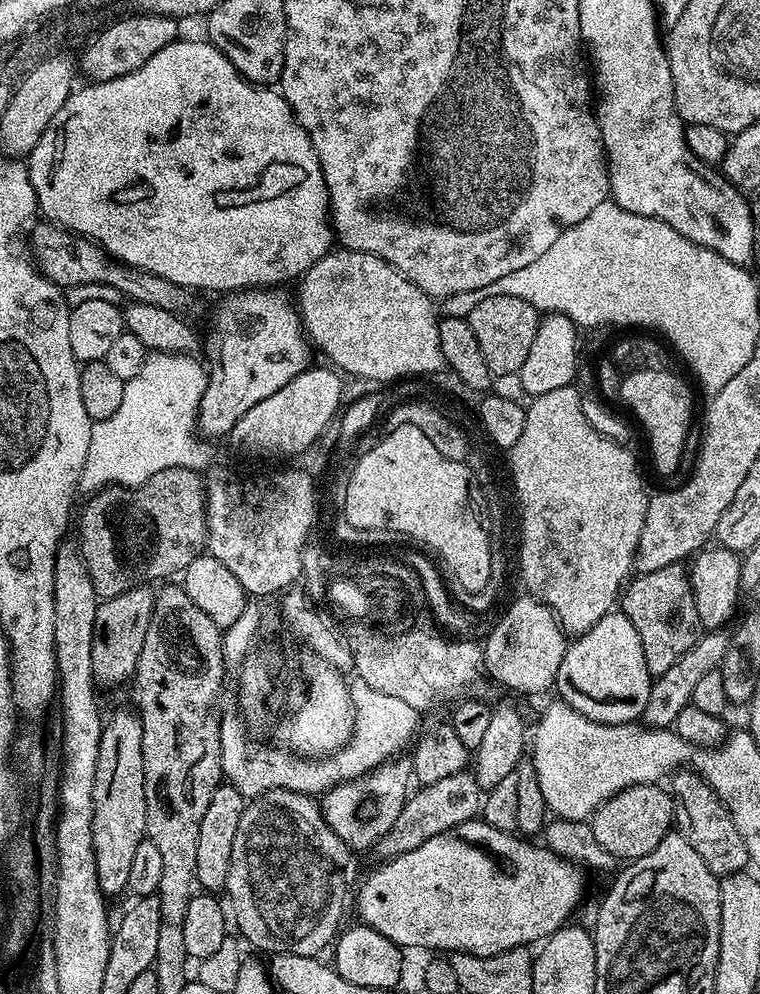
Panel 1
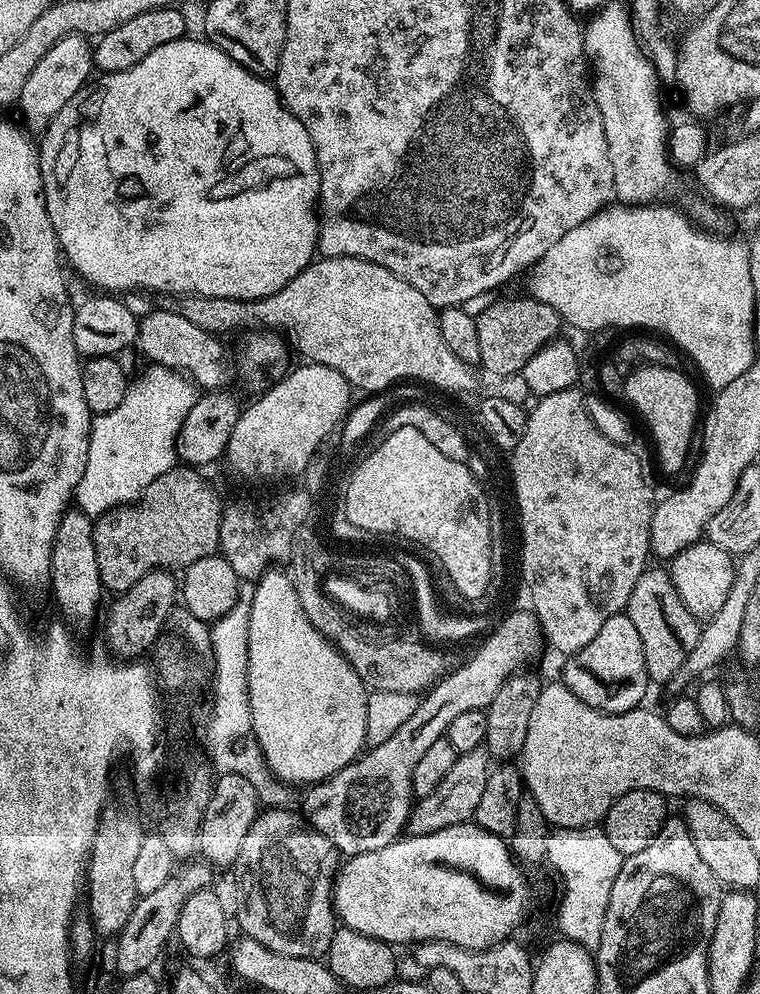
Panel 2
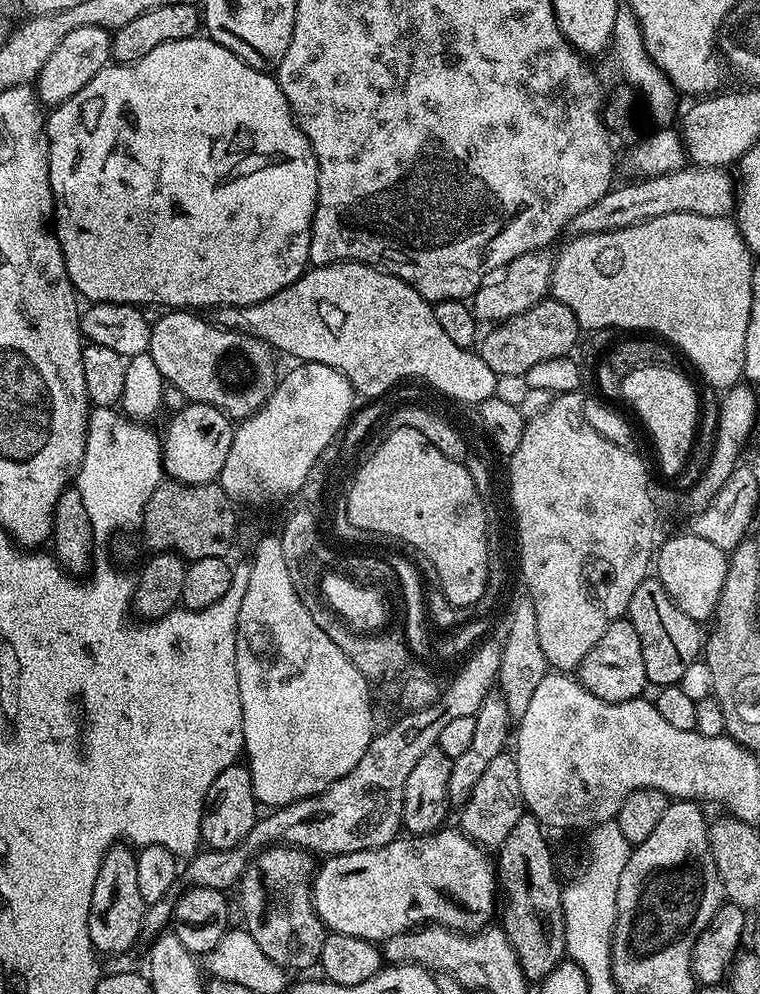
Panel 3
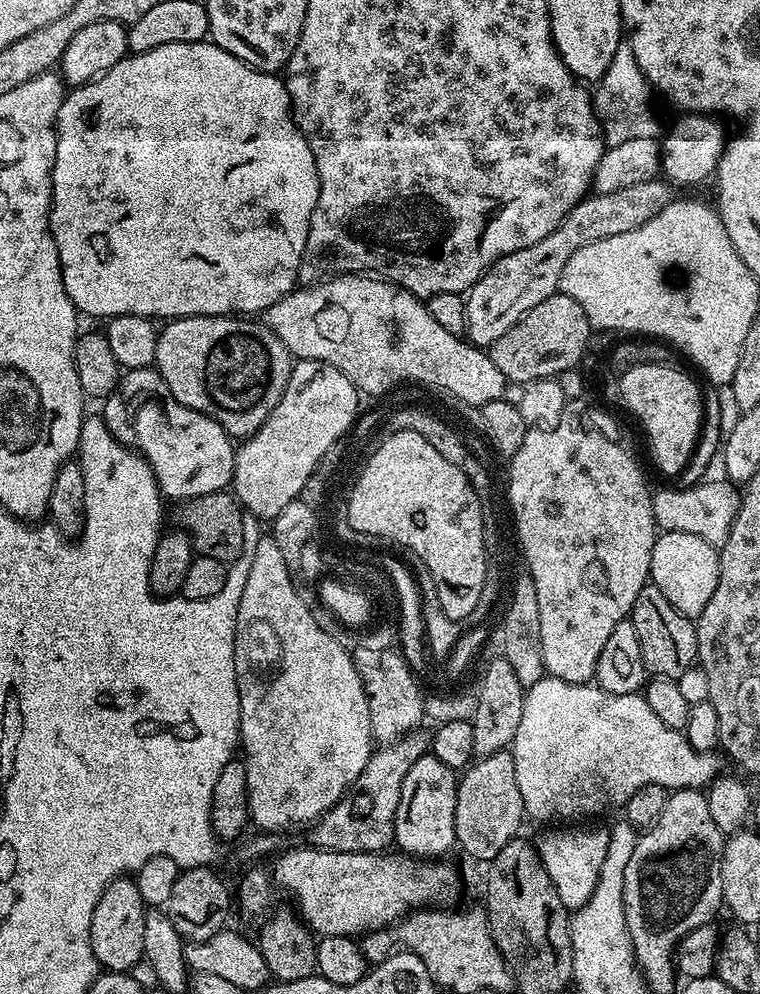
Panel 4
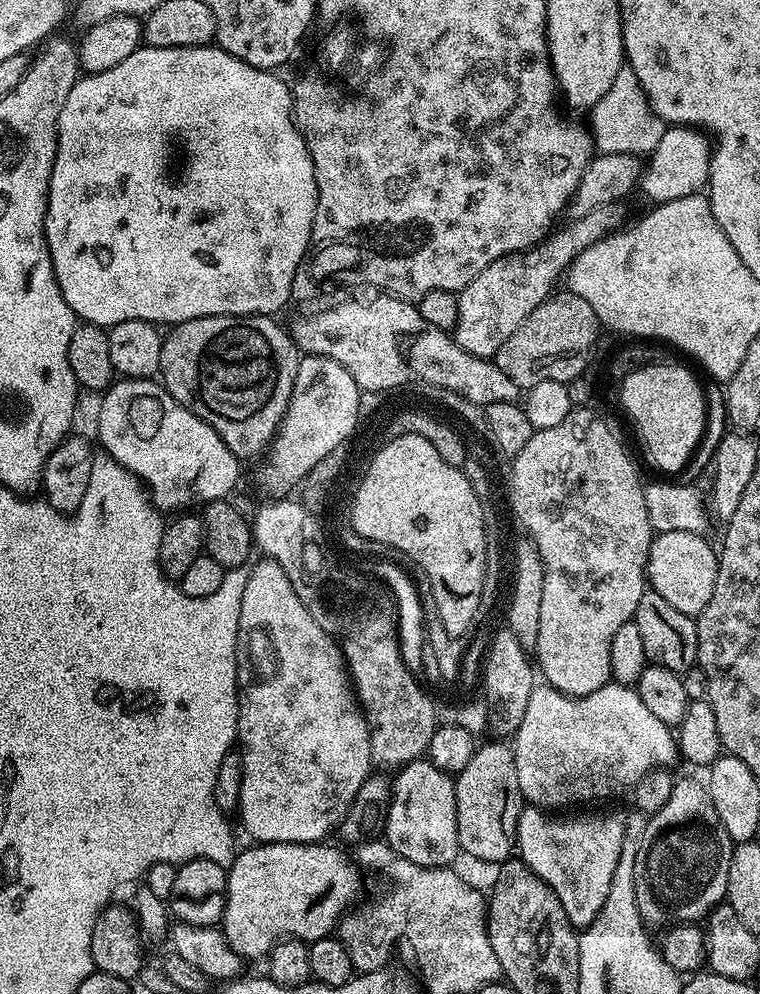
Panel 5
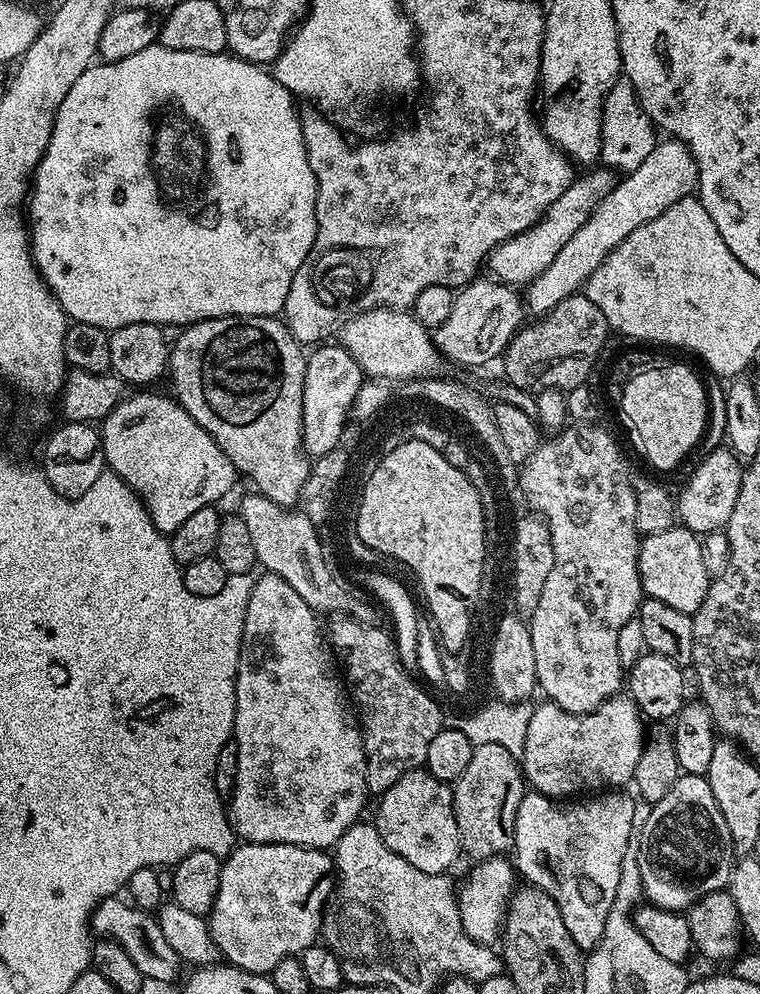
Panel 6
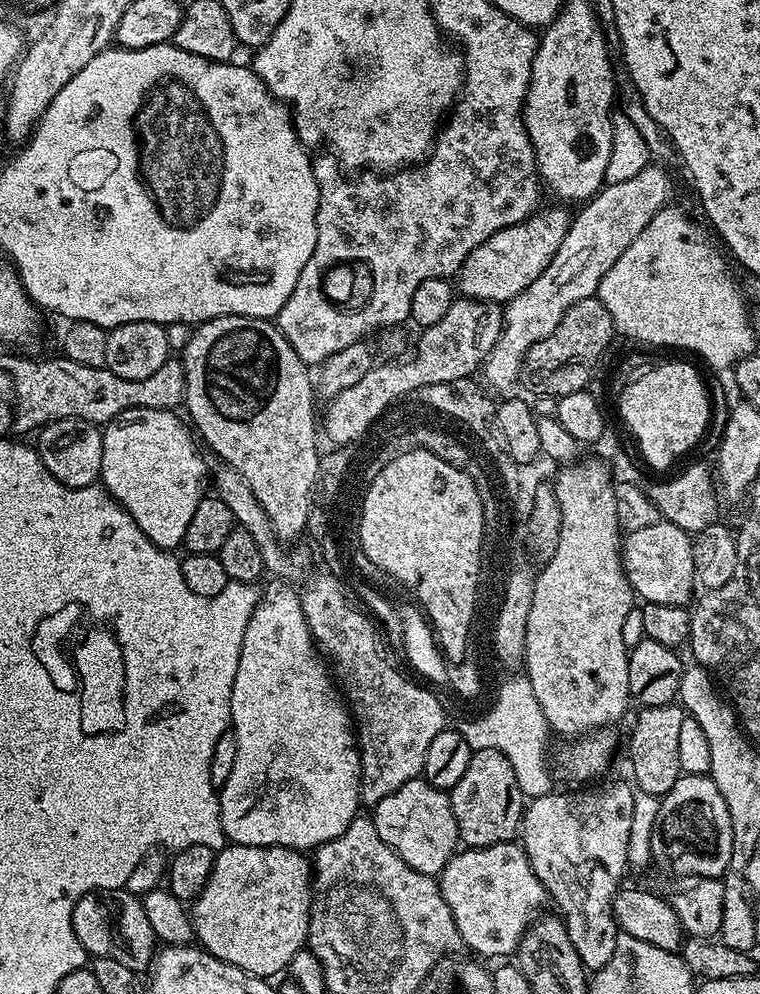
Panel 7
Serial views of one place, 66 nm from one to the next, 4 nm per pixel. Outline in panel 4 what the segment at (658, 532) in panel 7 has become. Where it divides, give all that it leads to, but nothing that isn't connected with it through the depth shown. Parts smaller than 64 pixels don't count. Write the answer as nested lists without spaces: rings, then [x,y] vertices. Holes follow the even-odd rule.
[[[660,532],[654,542],[654,554],[650,554],[650,582],[662,590],[666,602],[689,618],[695,618],[706,610],[706,602],[718,587],[720,554],[717,545],[698,538],[698,534]]]

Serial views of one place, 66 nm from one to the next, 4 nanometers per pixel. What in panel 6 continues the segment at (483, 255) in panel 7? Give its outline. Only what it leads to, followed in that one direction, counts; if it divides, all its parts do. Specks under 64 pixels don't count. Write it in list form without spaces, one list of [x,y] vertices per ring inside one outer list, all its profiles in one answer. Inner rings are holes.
[[[596,166],[585,172],[588,173],[585,176],[577,175],[572,185],[556,201],[550,202],[542,218],[534,222],[534,226],[522,230],[522,234],[514,234],[514,238],[502,242],[494,249],[486,261],[486,268],[492,271],[489,272],[491,279],[509,286],[527,286],[554,262],[554,258],[561,253],[562,246],[582,228],[595,207],[614,190],[618,181],[617,173],[607,167]]]

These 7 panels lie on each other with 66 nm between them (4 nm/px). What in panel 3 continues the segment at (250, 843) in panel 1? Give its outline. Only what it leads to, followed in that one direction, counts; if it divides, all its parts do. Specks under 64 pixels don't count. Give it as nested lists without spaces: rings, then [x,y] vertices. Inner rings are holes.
[[[273,846],[256,853],[256,859],[240,875],[238,893],[244,911],[243,927],[266,957],[285,970],[315,969],[320,963],[326,929],[312,901],[312,878],[318,867],[312,859],[313,853],[303,848]]]

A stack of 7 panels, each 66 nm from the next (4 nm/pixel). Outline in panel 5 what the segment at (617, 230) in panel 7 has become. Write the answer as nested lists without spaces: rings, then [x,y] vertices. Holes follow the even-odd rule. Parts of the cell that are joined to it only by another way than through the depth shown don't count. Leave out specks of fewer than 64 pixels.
[[[688,125],[667,127],[658,146],[649,155],[649,164],[647,161],[641,171],[639,191],[642,190],[652,204],[697,195],[708,183],[711,149],[711,141],[701,129]]]

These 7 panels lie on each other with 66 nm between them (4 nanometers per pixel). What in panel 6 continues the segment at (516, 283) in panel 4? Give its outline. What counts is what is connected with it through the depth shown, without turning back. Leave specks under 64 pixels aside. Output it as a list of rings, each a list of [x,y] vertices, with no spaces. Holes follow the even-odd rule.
[[[477,278],[464,285],[463,288],[456,292],[454,306],[442,322],[440,328],[435,329],[434,341],[436,348],[445,361],[453,360],[456,364],[461,364],[464,368],[480,368],[483,364],[488,364],[491,360],[499,361],[504,355],[505,348],[508,347],[512,337],[520,331],[522,319],[526,314],[526,304],[515,287],[507,284],[501,284],[500,281],[491,278]]]

